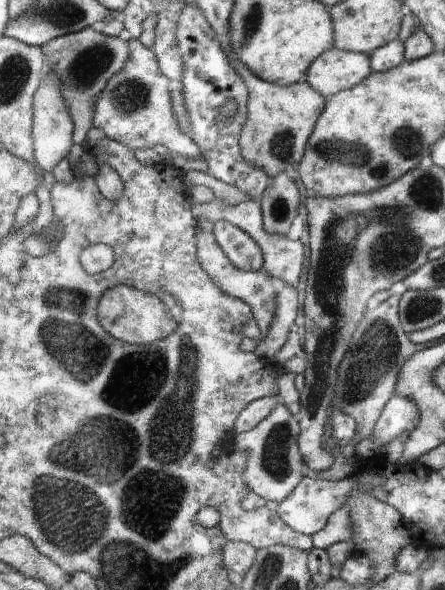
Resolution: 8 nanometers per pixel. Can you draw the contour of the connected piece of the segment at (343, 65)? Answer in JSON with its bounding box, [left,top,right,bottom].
[307,47,370,98]

